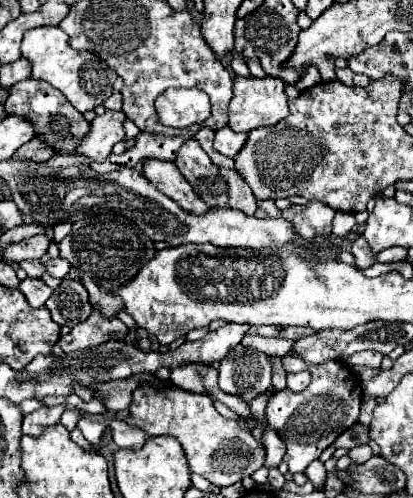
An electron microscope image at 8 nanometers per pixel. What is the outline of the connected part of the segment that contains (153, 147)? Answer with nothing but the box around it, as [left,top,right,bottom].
[86,133,194,173]

